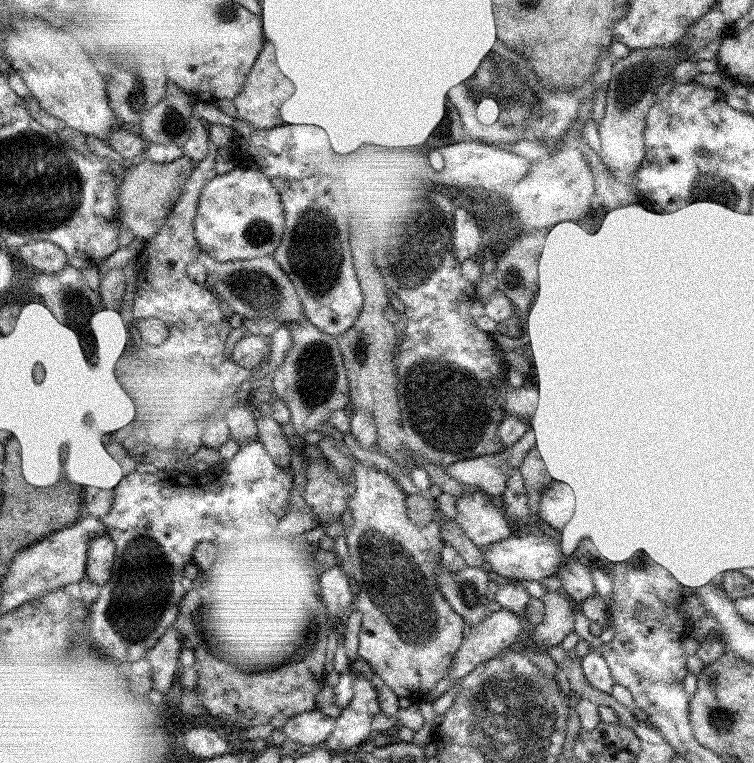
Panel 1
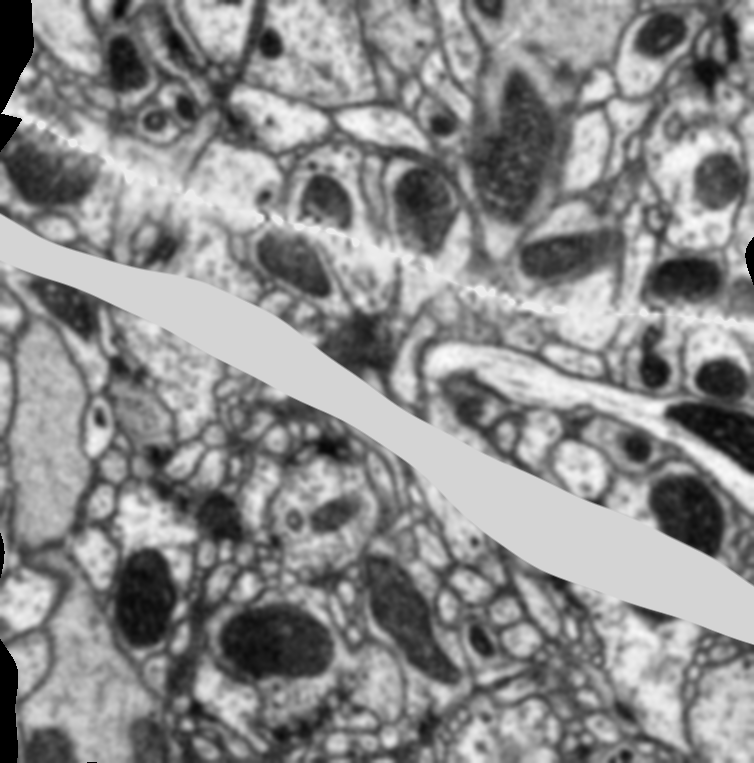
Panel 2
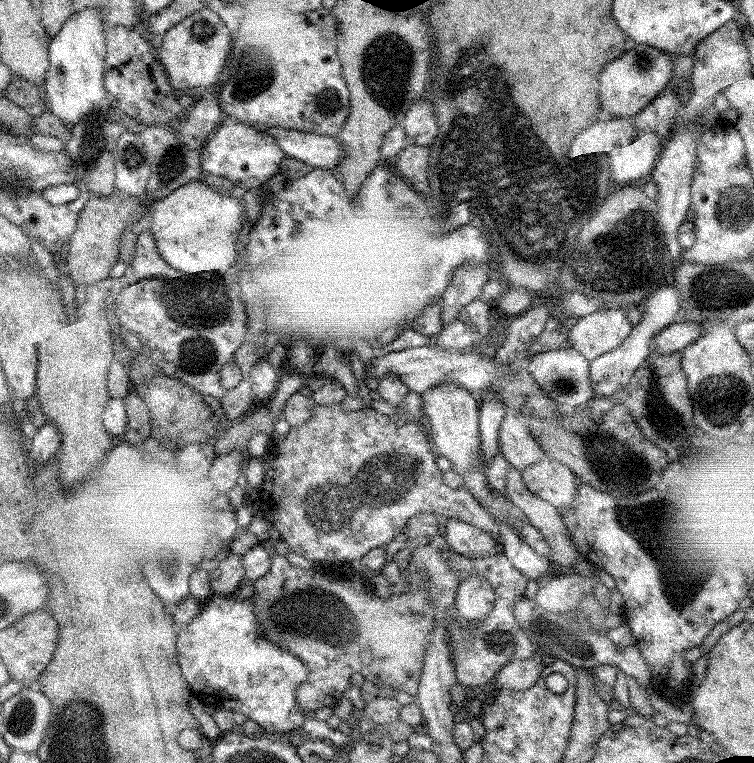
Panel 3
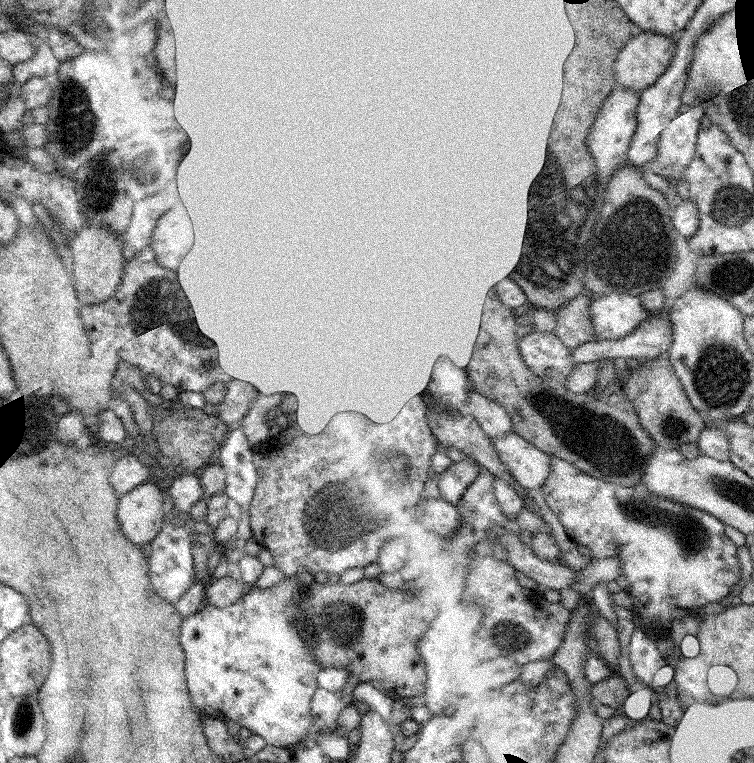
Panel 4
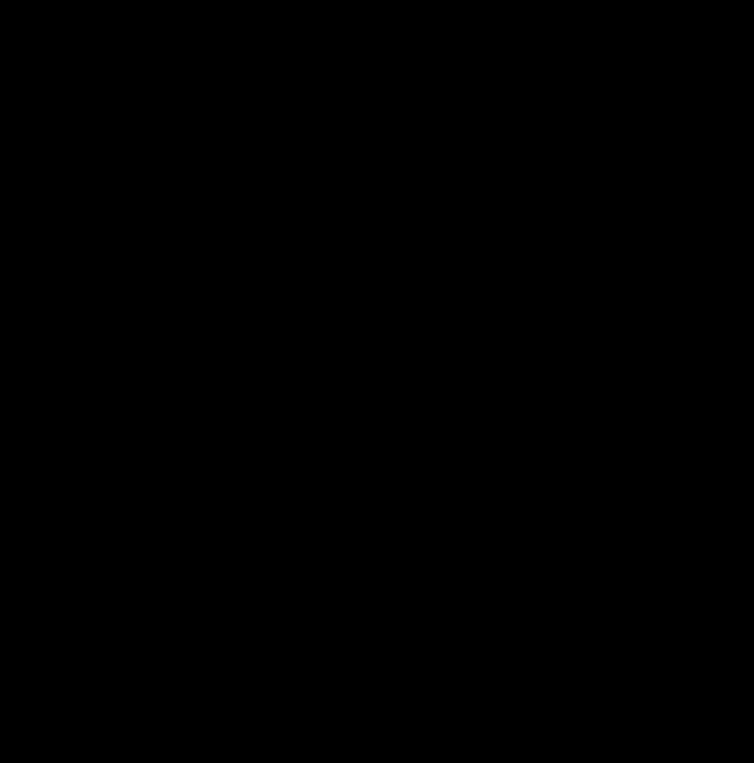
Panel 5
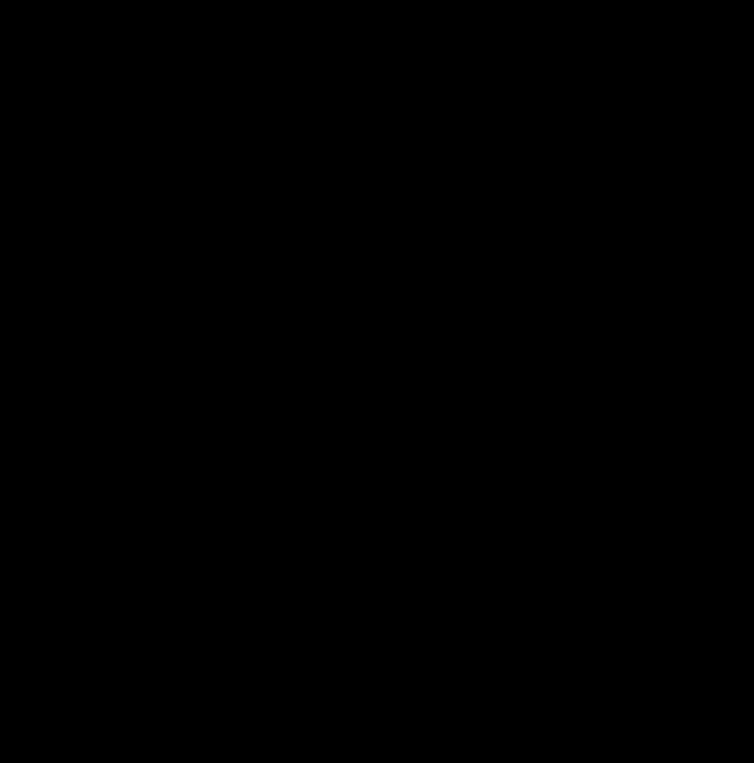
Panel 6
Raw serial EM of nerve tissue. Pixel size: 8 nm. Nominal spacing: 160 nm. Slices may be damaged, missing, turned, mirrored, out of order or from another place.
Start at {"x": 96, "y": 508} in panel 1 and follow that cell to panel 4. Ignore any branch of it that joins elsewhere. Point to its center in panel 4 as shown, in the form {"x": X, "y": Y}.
{"x": 130, "y": 472}

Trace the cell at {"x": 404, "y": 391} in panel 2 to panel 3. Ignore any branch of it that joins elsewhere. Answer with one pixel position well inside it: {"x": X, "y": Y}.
{"x": 469, "y": 282}

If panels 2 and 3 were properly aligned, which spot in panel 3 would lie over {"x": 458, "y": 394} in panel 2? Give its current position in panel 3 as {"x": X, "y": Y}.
{"x": 459, "y": 405}

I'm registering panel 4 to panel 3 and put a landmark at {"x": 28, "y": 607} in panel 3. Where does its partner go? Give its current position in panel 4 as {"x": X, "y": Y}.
{"x": 29, "y": 617}

